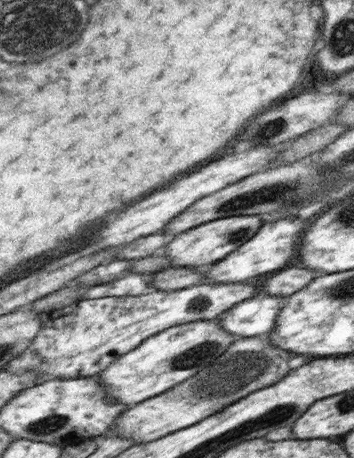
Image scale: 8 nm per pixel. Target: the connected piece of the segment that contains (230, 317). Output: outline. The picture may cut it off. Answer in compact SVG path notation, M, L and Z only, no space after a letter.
M265 295L241 301L233 309L221 314L219 323L237 337L267 335L275 326L277 312L285 306L285 297Z

